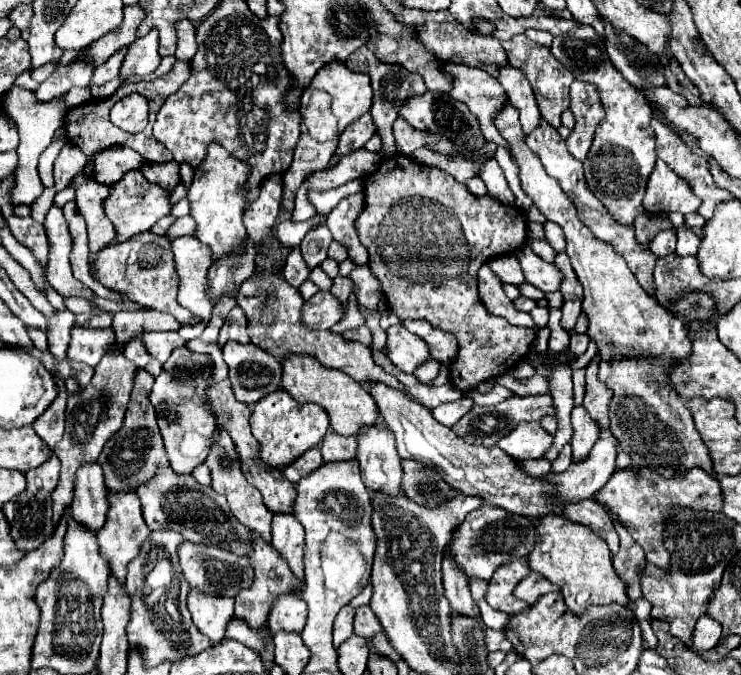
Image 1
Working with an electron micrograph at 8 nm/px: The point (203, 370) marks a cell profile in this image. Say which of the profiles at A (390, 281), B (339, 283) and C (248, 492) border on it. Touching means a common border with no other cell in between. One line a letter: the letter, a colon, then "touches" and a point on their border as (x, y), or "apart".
A: apart
B: apart
C: touches (208, 453)

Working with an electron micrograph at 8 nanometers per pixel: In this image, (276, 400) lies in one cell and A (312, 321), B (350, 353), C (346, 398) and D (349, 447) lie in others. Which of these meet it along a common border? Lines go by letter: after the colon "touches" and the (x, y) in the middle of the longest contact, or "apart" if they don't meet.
A: apart
B: apart
C: touches (308, 404)
D: touches (323, 437)

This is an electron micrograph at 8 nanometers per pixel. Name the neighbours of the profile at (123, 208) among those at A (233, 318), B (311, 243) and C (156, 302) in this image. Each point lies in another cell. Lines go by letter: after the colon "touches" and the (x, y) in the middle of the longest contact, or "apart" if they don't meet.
A: apart
B: apart
C: touches (129, 239)

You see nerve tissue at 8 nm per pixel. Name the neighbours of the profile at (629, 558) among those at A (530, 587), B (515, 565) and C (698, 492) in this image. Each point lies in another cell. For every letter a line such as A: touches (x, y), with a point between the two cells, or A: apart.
A: apart
B: apart
C: touches (632, 537)

